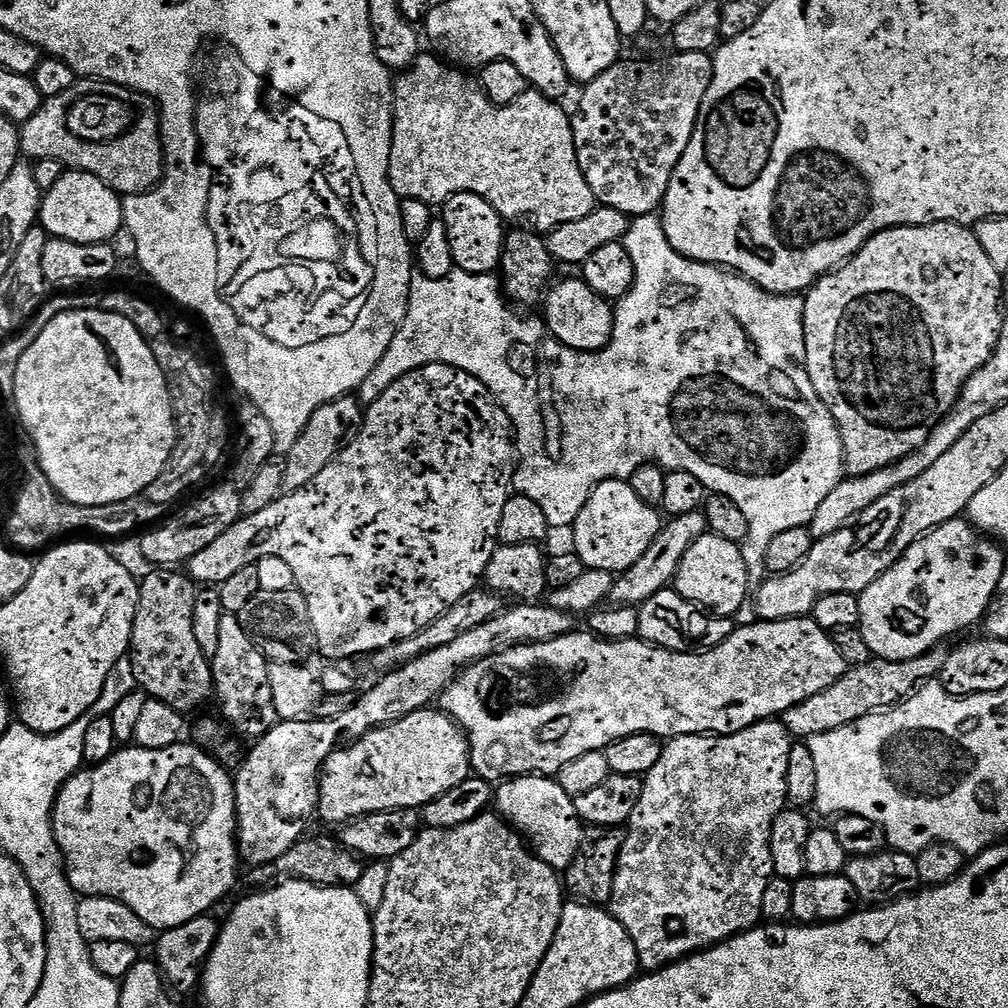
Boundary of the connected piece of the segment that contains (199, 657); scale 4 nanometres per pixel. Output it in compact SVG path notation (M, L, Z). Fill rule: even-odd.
M152 570L148 577L139 581L140 601L137 616L134 618L130 659L134 666L134 678L137 685L147 692L153 700L166 702L174 710L191 714L200 708L213 695L212 665L205 656L202 646L198 646L198 637L194 634L194 602L197 585L191 576L180 570Z

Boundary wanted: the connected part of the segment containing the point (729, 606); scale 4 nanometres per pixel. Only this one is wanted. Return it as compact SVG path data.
M711 534L698 538L690 546L690 550L686 550L686 554L676 571L676 579L674 581L674 590L678 594L682 594L682 598L686 598L690 603L696 604L699 608L705 609L709 613L725 618L735 617L735 612L747 600L749 603L750 590L748 594L748 588L750 589L750 581L741 545L734 542L726 542L726 538L718 538Z

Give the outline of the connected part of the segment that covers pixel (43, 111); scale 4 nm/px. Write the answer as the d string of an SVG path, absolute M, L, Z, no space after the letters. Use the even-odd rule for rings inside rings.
M80 78L64 93L45 99L40 105L38 114L34 114L34 118L30 118L20 125L20 150L32 162L42 158L55 158L64 164L65 169L94 174L94 178L102 178L102 182L106 182L106 186L119 192L121 197L141 196L143 192L148 192L156 187L164 176L164 139L160 137L160 109L156 105L156 101L140 92L133 92L131 88L117 88L114 82L105 80ZM99 92L114 93L118 99L130 101L133 109L138 113L129 132L125 132L118 139L105 144L86 142L74 134L70 134L68 129L68 111L74 106L74 102L78 102L80 96L93 96Z

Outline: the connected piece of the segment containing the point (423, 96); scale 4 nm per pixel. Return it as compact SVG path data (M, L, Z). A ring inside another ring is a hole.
M421 54L405 71L401 71L394 80L394 107L392 109L392 145L390 146L390 162L388 163L388 181L401 201L406 199L418 199L431 206L442 206L454 194L473 192L478 198L486 198L490 206L505 221L529 220L531 227L537 233L547 234L553 228L562 226L566 222L578 222L578 218L586 218L598 207L598 201L594 190L586 182L582 174L582 166L578 166L578 158L574 150L574 130L572 129L572 116L564 113L557 101L544 96L541 92L529 90L522 94L522 98L514 98L509 104L495 104L480 87L479 79L469 74L463 67L453 66L445 62L439 55Z

